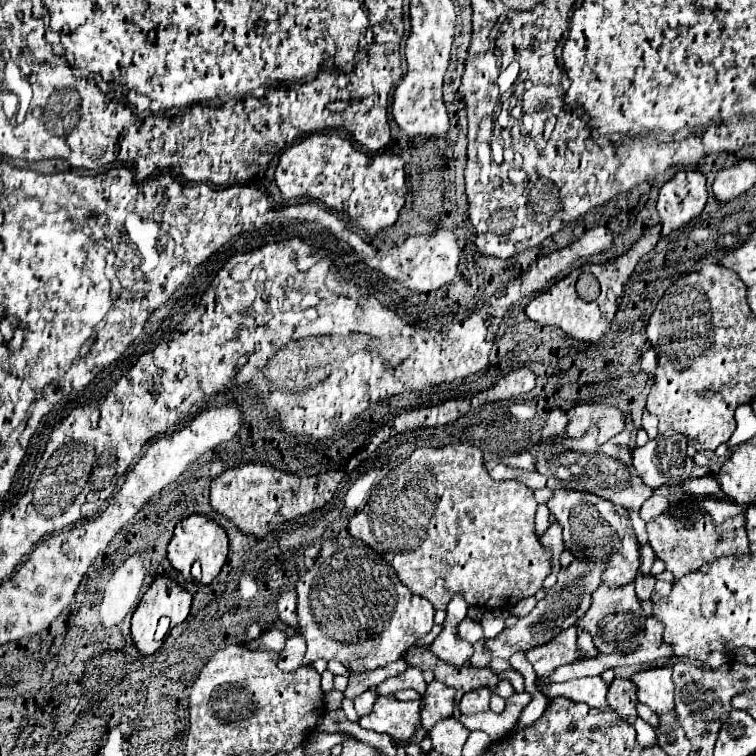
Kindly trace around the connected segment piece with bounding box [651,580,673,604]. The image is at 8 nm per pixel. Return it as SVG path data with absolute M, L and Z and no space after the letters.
M657 580L657 584L655 584L655 590L653 590L653 594L651 594L651 602L655 604L655 602L659 602L659 598L665 598L669 592L671 592L671 582L663 582L663 580Z

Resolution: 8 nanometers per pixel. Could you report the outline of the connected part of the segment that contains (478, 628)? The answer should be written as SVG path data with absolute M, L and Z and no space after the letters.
M465 618L459 626L459 634L463 638L467 638L471 644L475 644L479 638L483 638L483 626L479 620L471 620L471 618Z

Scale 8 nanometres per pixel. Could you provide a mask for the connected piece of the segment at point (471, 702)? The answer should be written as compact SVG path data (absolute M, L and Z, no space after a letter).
M481 686L479 690L465 692L465 696L463 696L461 704L459 704L461 714L471 716L471 714L479 714L479 712L489 710L489 698L491 698L491 690L487 690L485 686Z

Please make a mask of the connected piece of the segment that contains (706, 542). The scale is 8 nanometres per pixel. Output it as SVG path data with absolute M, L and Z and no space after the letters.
M693 508L687 514L689 514L687 518L677 518L675 512L663 512L657 518L647 522L649 546L653 548L655 556L665 562L665 568L673 574L675 580L723 556L741 556L749 552L749 540L745 532L745 514L737 514L735 518L725 518L725 522L719 526L711 522L711 516L703 508Z

